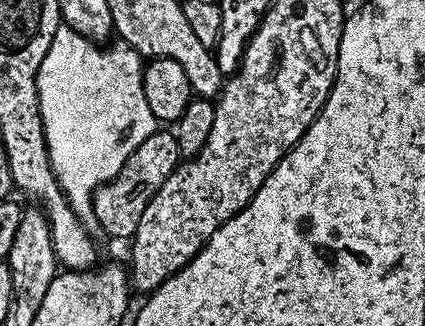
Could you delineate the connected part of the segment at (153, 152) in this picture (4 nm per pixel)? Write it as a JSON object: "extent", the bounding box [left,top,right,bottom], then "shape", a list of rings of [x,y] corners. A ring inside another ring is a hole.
{"extent":[93,130,180,242],"shape":[[[155,130],[152,134],[148,134],[148,138],[144,138],[144,142],[140,142],[140,146],[132,150],[132,154],[128,154],[124,166],[120,166],[115,176],[94,191],[93,219],[98,220],[103,234],[123,242],[133,240],[136,226],[140,226],[140,218],[144,215],[148,202],[152,202],[152,194],[156,194],[160,186],[164,186],[168,174],[178,169],[179,163],[180,153],[173,131]]]}

